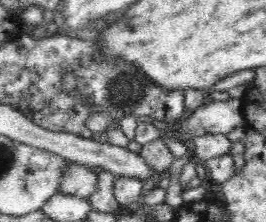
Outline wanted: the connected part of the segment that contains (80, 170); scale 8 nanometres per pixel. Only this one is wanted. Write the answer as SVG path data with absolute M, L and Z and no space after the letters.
M69 162L58 191L63 194L73 195L79 198L89 199L97 188L97 173L90 170L87 165L78 165Z

